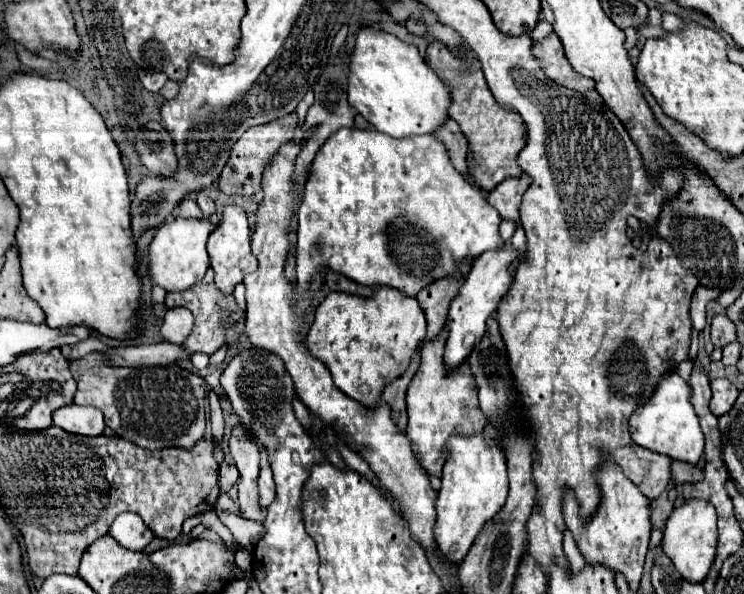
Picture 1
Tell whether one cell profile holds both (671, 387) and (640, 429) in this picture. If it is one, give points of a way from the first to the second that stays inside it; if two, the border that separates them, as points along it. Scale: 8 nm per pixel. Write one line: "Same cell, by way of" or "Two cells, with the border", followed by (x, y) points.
Same cell, by way of (652, 414)

